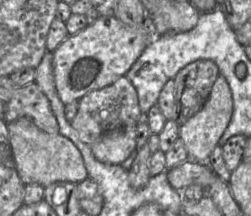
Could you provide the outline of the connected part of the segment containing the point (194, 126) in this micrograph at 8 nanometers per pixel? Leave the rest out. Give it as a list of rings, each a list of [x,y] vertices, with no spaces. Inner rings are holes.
[[[219,74],[201,110],[179,127],[179,138],[184,141],[192,161],[208,165],[208,158],[232,114],[232,93],[225,77]]]

